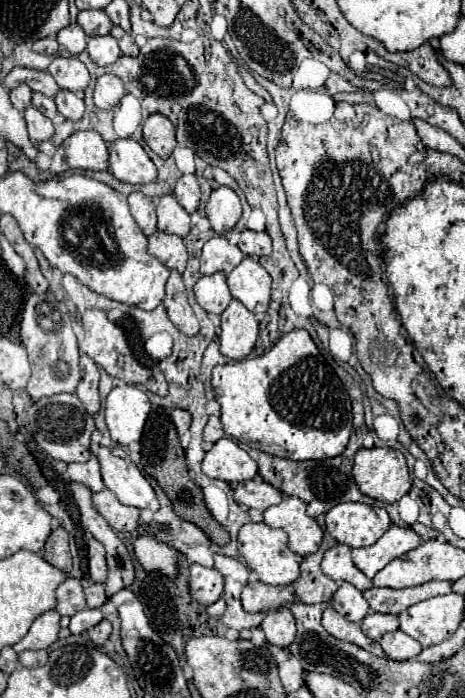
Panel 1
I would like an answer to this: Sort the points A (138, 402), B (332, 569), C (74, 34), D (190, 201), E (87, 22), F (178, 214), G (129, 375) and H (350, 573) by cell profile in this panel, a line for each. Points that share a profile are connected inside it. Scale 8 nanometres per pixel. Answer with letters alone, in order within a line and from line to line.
A
B H
C
D
E
F
G

